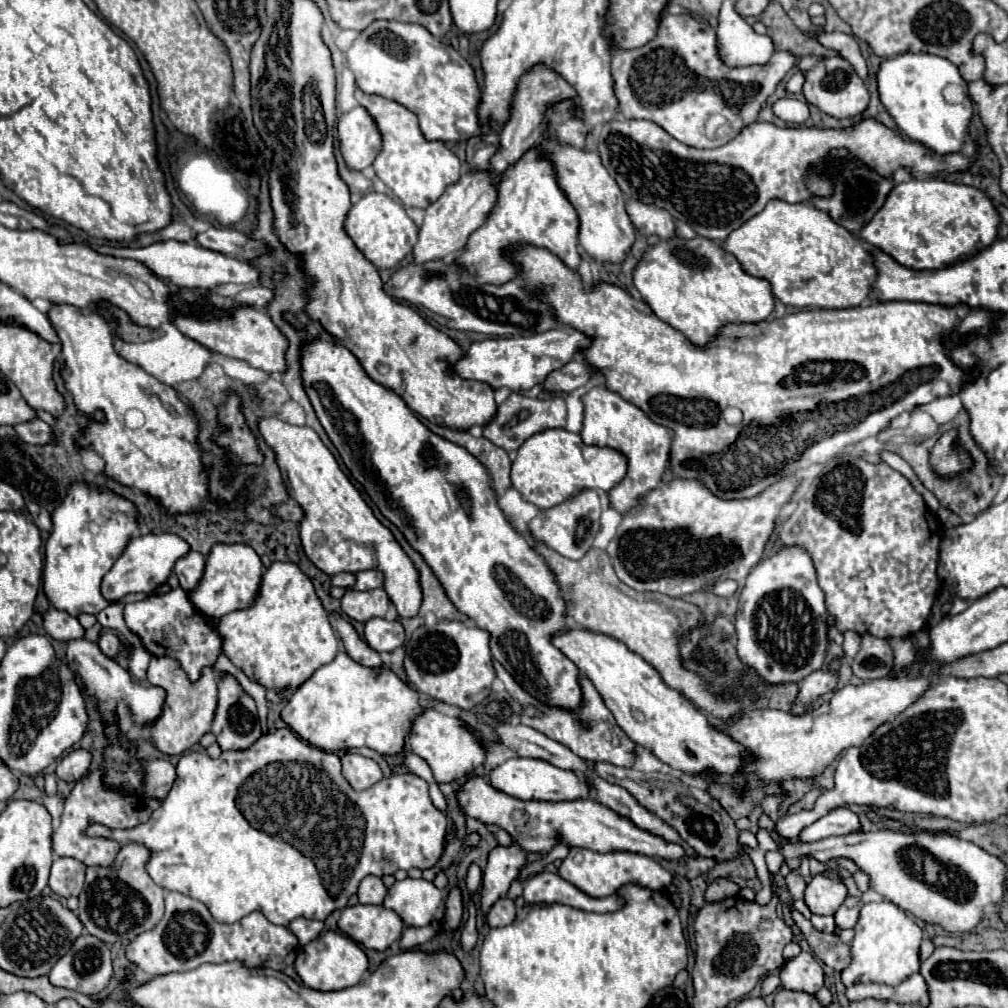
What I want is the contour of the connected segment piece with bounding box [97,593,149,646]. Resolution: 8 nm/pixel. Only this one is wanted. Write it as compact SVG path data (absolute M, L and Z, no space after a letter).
M134 593L128 594L125 598L121 598L119 602L115 602L115 604L109 604L107 608L103 608L99 614L97 614L97 622L101 624L101 626L107 626L107 628L115 628L115 630L119 630L133 646L141 646L141 640L139 640L139 636L137 634L133 634L129 628L127 628L127 624L125 624L125 620L123 620L123 606L127 604L127 602L136 602L141 600L141 598L146 598L149 596L148 593Z

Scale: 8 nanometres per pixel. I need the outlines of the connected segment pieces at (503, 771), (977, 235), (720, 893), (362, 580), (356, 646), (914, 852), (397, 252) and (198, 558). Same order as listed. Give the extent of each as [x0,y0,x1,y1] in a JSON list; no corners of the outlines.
[[489,758,589,802],[861,178,999,270],[705,878,741,902],[355,570,383,590],[333,624,385,670],[779,830,1007,932],[345,192,419,270],[173,550,205,592]]

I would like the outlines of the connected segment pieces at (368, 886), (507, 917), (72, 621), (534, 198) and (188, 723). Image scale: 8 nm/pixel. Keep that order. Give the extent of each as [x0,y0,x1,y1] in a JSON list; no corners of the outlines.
[[357,876,387,904],[487,898,515,926],[43,608,83,643],[457,150,581,284],[147,656,217,756]]

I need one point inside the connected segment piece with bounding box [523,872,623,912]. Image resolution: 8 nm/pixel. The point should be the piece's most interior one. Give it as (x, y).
(547, 887)

